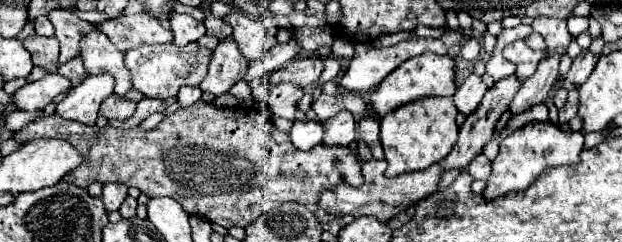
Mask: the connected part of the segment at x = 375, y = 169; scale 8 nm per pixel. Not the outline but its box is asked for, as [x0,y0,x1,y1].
[319,161,441,221]

